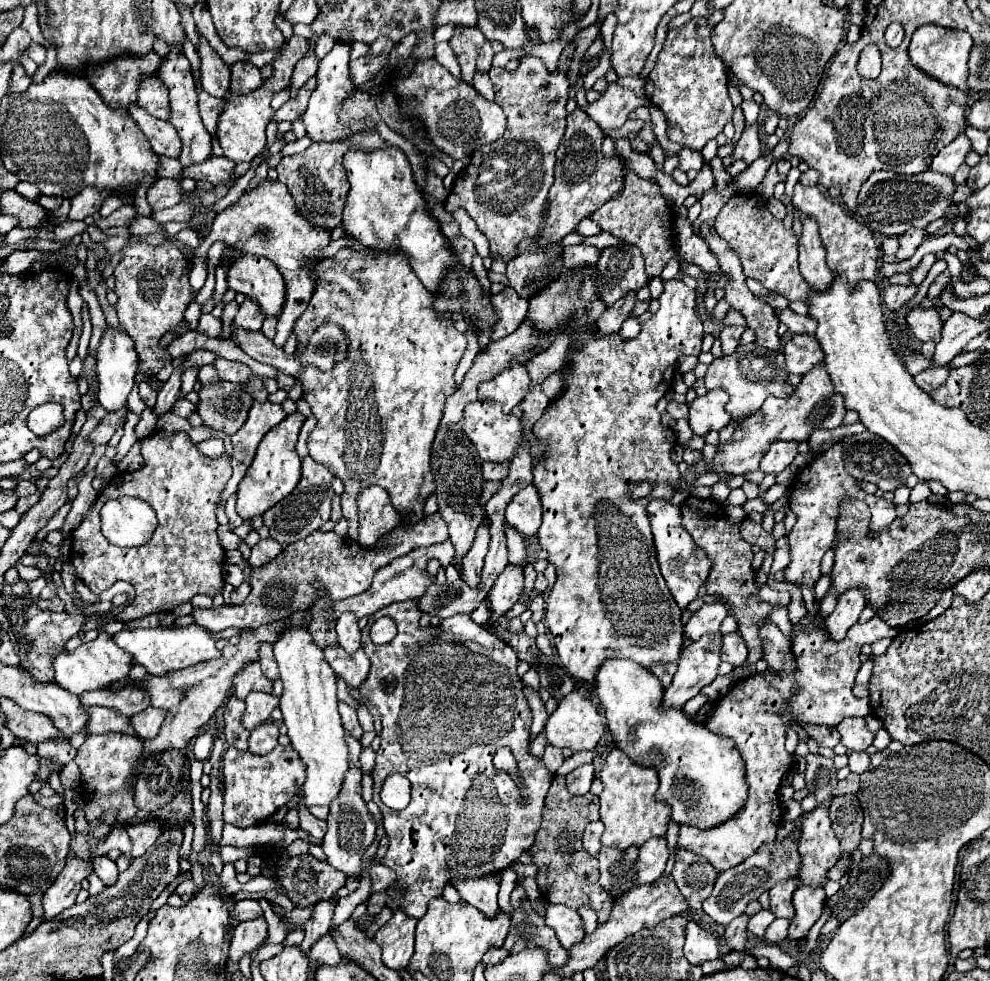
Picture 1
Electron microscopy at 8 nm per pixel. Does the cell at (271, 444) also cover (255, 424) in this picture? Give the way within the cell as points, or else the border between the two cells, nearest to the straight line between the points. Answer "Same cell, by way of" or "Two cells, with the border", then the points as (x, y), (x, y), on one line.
Two cells, with the border (246, 475), (246, 471), (248, 471), (256, 456), (260, 441), (268, 434), (268, 431), (272, 430), (272, 427), (283, 422), (287, 415)

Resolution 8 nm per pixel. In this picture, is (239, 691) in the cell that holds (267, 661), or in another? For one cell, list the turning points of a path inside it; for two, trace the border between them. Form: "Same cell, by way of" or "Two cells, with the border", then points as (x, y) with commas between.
Two cells, with the border (258, 662), (260, 662), (261, 670), (264, 672), (264, 675), (266, 675), (268, 679), (273, 680)

